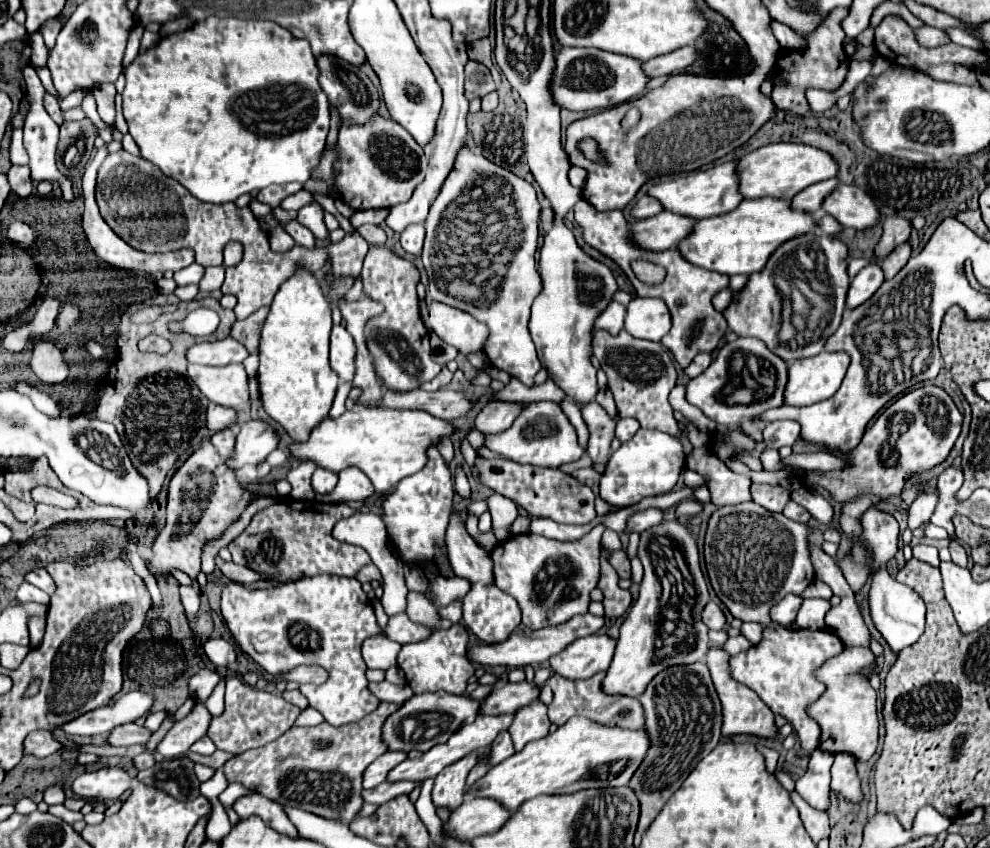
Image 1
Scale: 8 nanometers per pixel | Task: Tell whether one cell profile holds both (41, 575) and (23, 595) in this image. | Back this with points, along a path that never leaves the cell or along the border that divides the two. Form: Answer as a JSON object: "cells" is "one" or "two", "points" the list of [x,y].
{"cells":"two","points":[[25,582],[32,583],[32,585],[39,587],[40,589],[42,589],[42,591],[45,591],[50,596]]}

